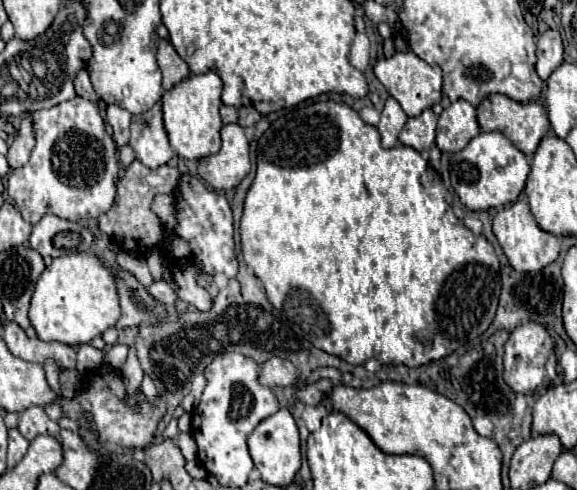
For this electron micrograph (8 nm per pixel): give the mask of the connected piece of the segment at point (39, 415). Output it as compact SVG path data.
M30 406L20 414L20 422L18 422L18 430L22 432L22 436L26 440L34 440L40 434L48 434L58 438L60 434L60 426L56 422L52 422L42 406Z

